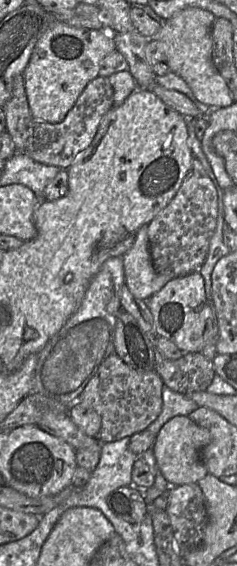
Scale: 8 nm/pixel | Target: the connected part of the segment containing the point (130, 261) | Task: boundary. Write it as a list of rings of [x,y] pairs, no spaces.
[[[147,226],[136,234],[132,247],[123,255],[124,284],[138,299],[147,301],[170,281],[156,273],[149,251]]]

